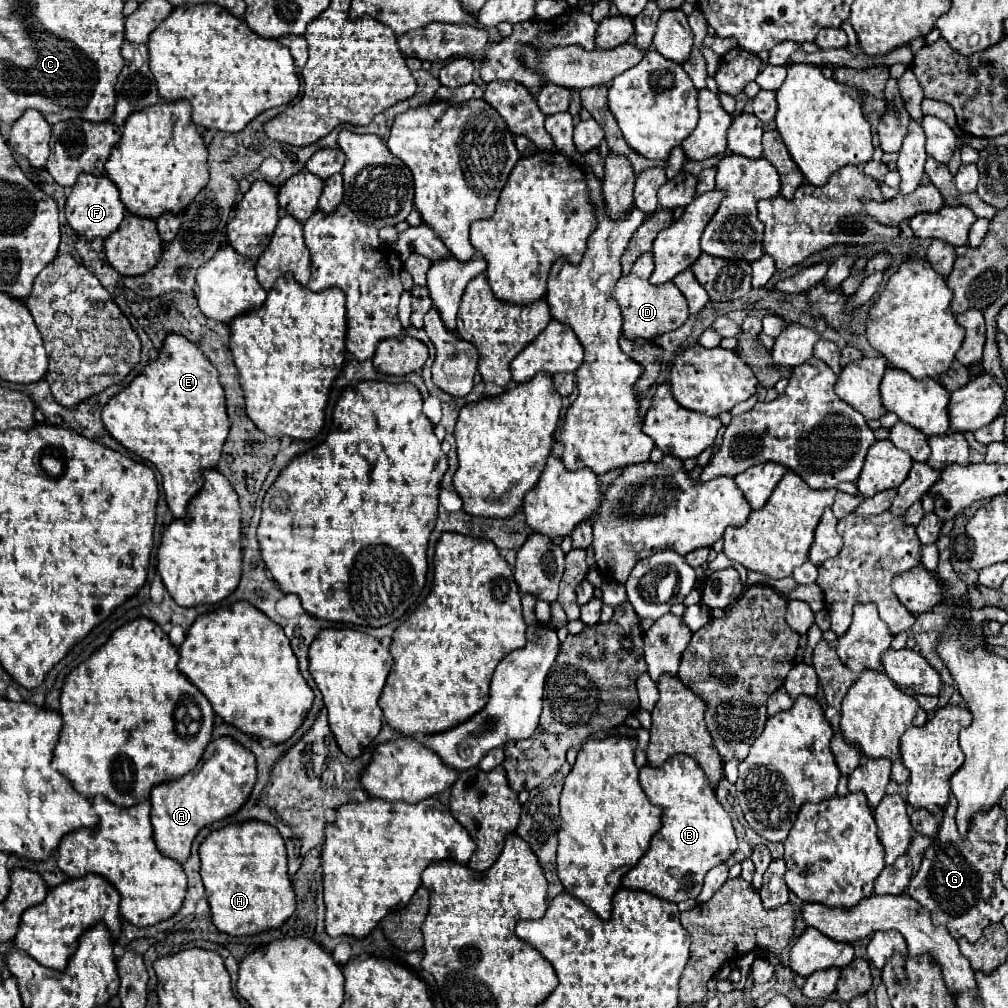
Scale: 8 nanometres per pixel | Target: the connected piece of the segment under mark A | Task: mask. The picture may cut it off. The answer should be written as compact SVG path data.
M220 736L210 740L204 750L202 760L196 768L174 782L156 784L150 792L152 802L152 828L158 850L178 862L186 862L190 854L190 844L198 830L214 820L222 820L234 814L248 798L256 782L256 760L254 754L232 740L230 736Z

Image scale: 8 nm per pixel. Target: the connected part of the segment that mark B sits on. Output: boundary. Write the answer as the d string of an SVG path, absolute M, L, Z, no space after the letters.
M676 754L676 756L668 758L666 764L658 766L658 768L654 768L650 764L642 766L640 768L640 784L642 784L648 800L652 804L662 806L662 810L664 810L662 812L662 828L652 838L650 848L646 850L642 860L622 878L622 886L650 892L650 894L660 896L664 900L670 900L674 904L688 900L688 898L696 898L702 890L702 882L704 882L706 872L710 868L714 868L716 864L726 862L738 848L736 832L734 832L734 826L730 822L730 816L722 808L722 804L718 802L714 788L710 788L712 784L708 782L700 764L696 764L694 758L690 758L686 754Z

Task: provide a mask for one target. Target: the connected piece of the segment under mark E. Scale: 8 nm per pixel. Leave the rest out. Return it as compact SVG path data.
M166 334L156 360L150 360L144 370L122 392L112 396L102 408L102 422L112 438L124 448L136 452L140 458L150 460L164 480L164 494L168 508L176 518L186 514L186 504L202 488L202 470L214 468L222 454L222 444L228 436L230 422L226 416L226 398L218 382L218 372L210 360L184 336Z

